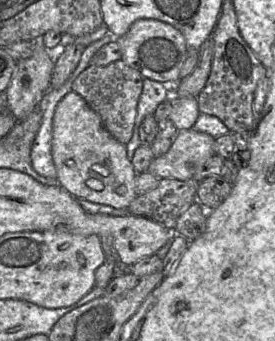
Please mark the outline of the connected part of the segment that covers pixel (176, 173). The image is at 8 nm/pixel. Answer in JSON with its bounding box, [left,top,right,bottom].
[148,130,215,180]

